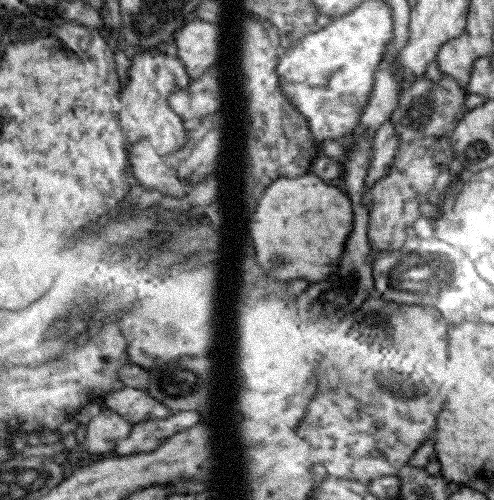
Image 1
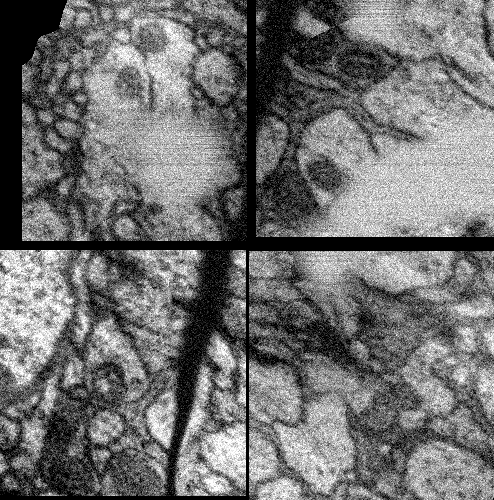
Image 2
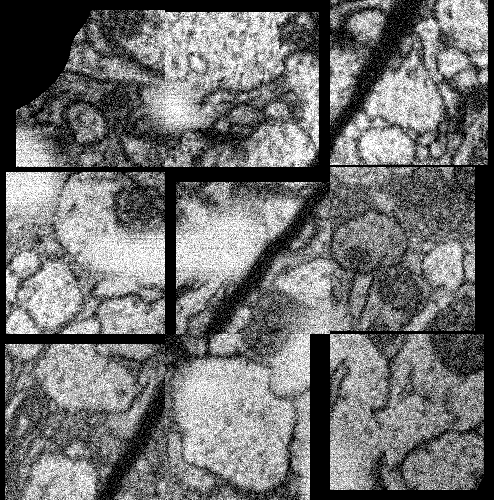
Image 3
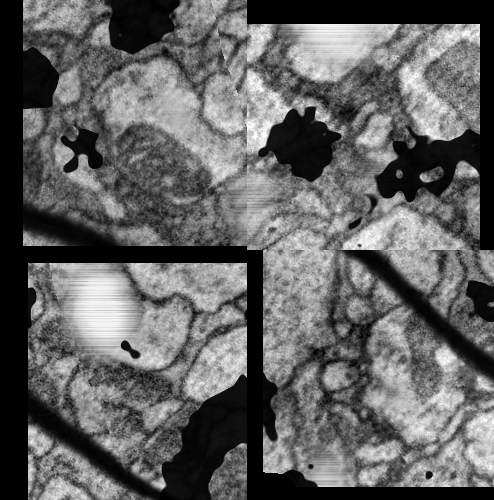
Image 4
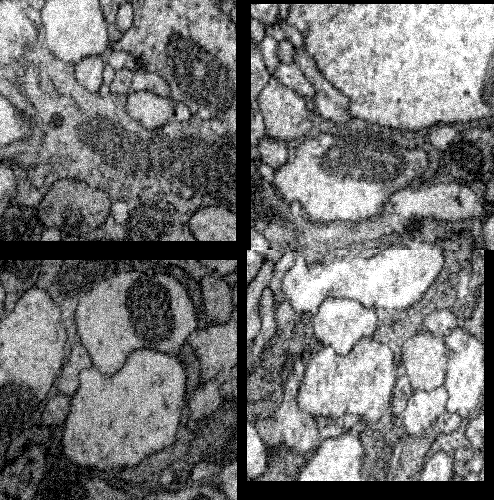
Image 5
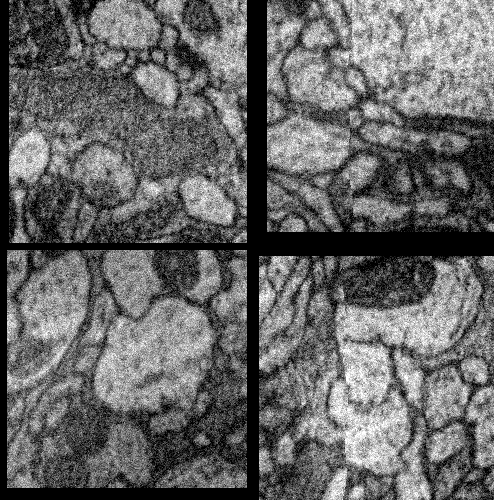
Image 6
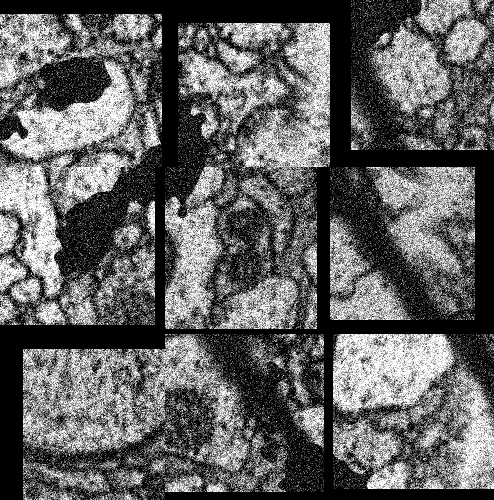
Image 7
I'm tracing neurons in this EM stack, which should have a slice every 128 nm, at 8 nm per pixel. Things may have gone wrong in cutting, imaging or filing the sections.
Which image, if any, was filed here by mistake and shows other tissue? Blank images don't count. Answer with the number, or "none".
1

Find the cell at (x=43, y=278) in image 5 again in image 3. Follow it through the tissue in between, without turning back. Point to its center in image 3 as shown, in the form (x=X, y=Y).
(x=362, y=282)

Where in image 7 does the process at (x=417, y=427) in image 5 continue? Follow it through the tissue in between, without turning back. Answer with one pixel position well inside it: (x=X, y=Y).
(x=467, y=36)

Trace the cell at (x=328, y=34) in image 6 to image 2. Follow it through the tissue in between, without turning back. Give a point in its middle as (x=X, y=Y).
(x=126, y=227)

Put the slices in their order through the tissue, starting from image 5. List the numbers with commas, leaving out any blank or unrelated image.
5, 4, 6, 3, 2, 7

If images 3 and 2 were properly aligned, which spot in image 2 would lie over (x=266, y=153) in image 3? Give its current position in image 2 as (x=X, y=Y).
(x=170, y=226)

